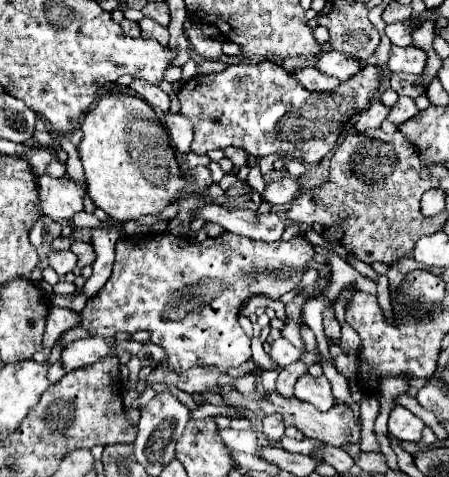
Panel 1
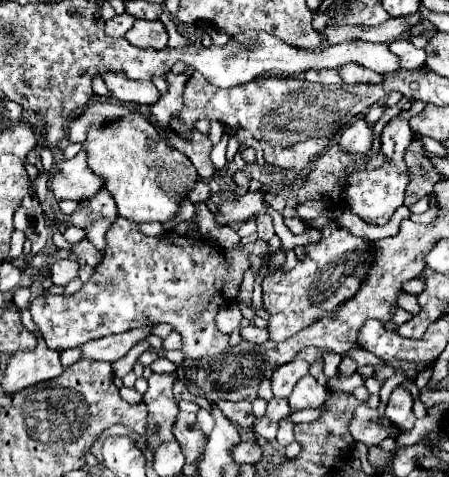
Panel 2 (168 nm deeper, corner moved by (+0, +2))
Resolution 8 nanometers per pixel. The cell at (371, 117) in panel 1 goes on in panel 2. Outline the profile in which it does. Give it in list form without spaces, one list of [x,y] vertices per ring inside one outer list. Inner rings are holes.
[[[362,118],[342,132],[340,146],[350,154],[364,154],[372,148],[372,140],[374,140],[374,124]]]

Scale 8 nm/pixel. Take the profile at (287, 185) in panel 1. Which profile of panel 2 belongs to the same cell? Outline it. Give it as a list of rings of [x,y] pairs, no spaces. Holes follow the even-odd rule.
[[[262,190],[256,192],[248,192],[236,200],[224,200],[218,206],[218,216],[216,222],[220,224],[232,224],[232,222],[242,222],[242,220],[250,220],[256,214],[260,214],[266,208],[266,196]]]

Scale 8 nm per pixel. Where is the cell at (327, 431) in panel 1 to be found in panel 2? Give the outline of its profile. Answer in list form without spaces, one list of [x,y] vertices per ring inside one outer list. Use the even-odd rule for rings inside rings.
[[[364,404],[356,408],[350,424],[350,434],[356,442],[364,442],[366,446],[376,446],[388,436],[396,436],[398,430],[386,422],[386,418],[380,418],[378,410],[370,410]]]

